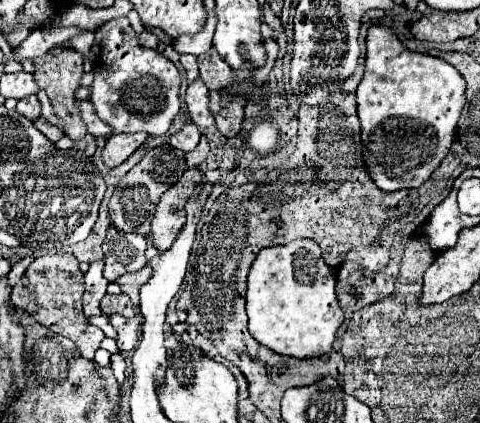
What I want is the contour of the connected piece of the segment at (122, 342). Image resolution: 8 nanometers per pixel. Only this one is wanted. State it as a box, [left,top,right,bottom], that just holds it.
[109,314,141,352]

